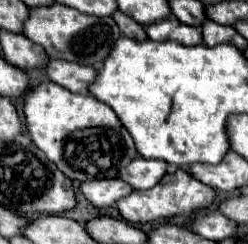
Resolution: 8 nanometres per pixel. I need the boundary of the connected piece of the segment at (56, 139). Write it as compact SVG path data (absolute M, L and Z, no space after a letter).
M42 82L24 96L24 116L26 130L32 142L58 166L58 170L66 172L66 176L70 176L72 180L86 182L100 178L118 178L120 168L126 168L126 164L130 164L130 160L138 156L130 132L126 132L124 124L114 116L114 110L110 106L104 106L100 100L94 100L94 96L90 94L74 94L54 82Z

